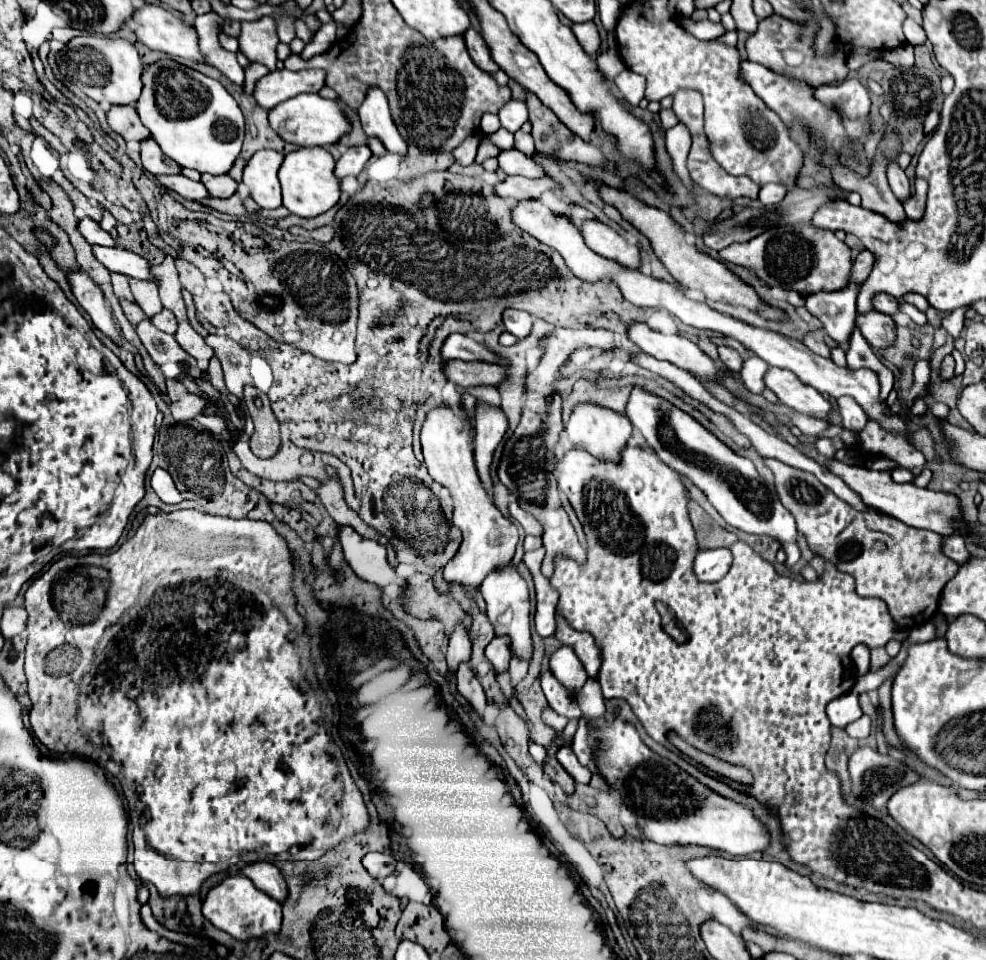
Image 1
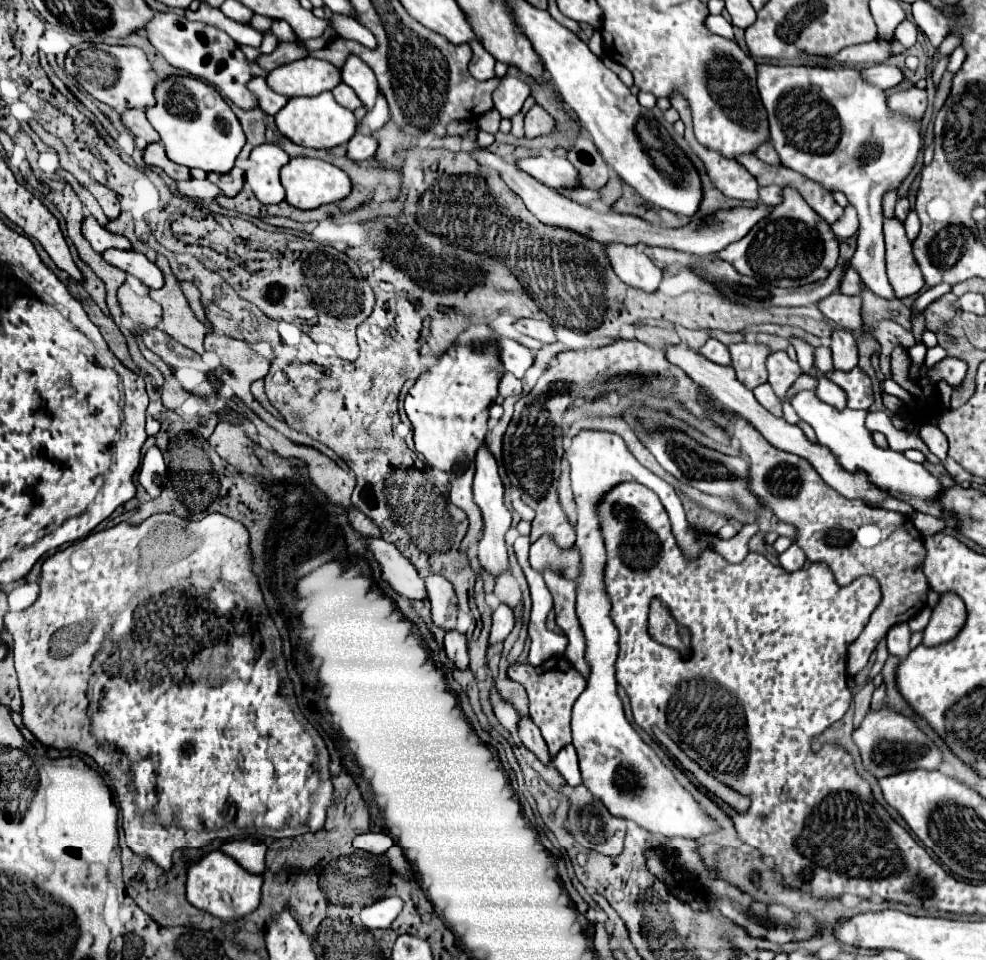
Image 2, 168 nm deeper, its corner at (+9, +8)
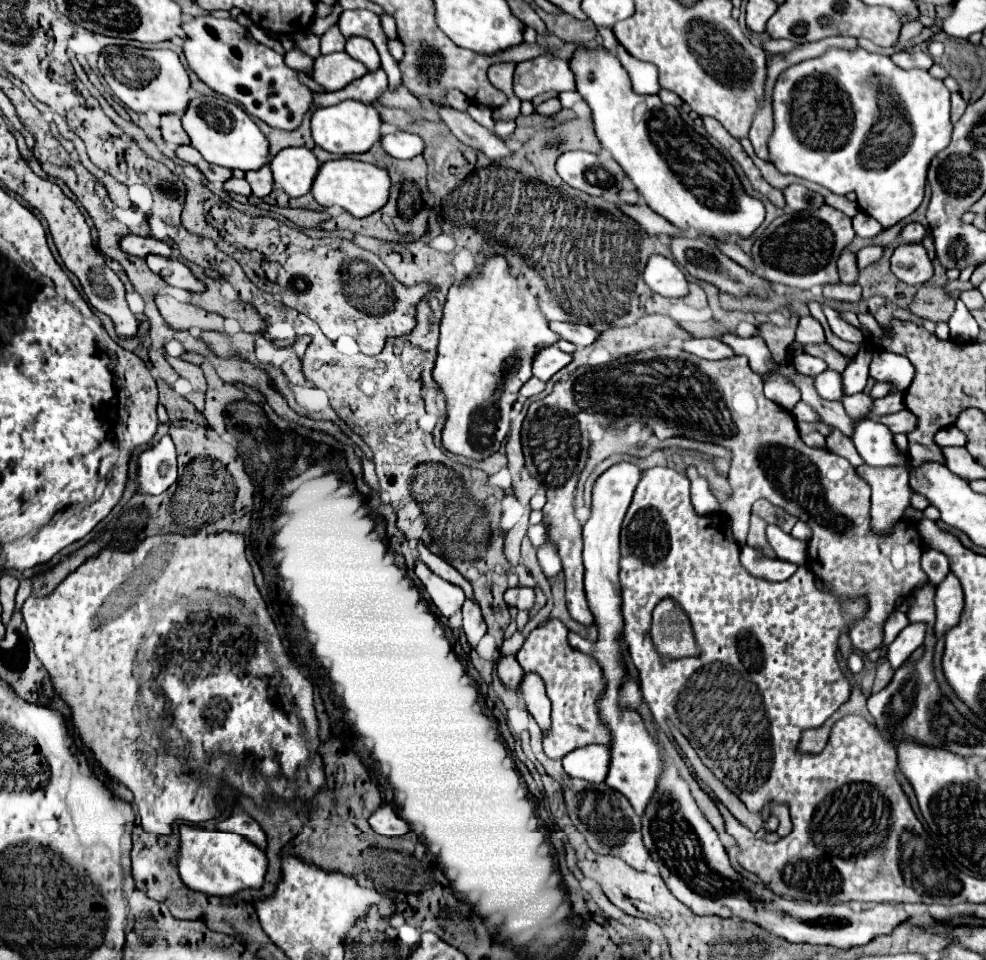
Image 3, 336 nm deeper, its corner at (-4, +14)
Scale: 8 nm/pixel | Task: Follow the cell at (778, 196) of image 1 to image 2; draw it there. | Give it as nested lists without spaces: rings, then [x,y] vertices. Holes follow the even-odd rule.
[[[771,184],[771,186],[761,186],[759,188],[759,200],[763,204],[771,204],[771,206],[777,206],[781,204],[781,188]]]

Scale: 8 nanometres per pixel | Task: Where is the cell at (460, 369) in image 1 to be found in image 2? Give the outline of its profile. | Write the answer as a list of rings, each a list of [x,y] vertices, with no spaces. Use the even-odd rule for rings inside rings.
[[[503,372],[503,376],[499,376],[499,396],[507,398],[507,396],[519,396],[523,390],[523,384],[519,378],[515,378],[509,372]]]

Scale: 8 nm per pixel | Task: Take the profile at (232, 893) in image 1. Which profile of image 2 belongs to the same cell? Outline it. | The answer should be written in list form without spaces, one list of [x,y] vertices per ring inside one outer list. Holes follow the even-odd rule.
[[[211,852],[203,856],[197,864],[191,864],[187,870],[187,900],[195,908],[209,912],[223,922],[235,922],[237,918],[255,912],[261,904],[261,886],[261,876],[249,874],[231,856],[223,852]]]

